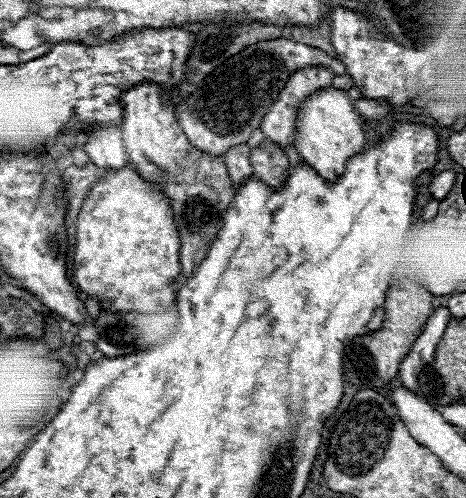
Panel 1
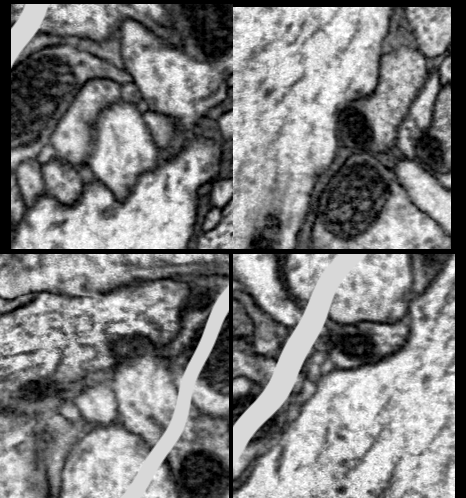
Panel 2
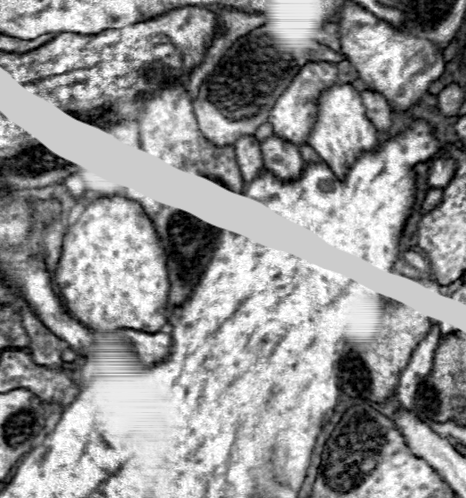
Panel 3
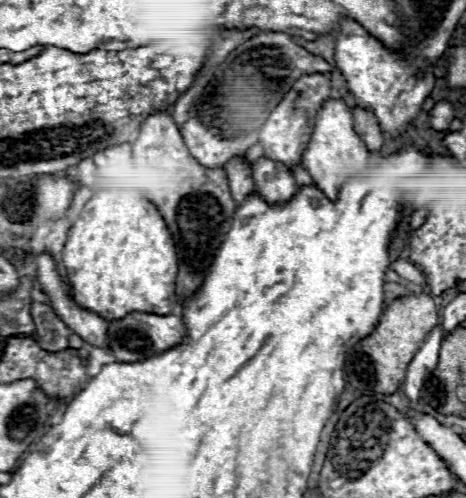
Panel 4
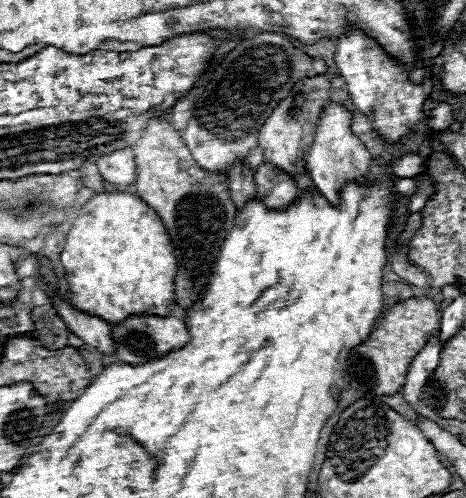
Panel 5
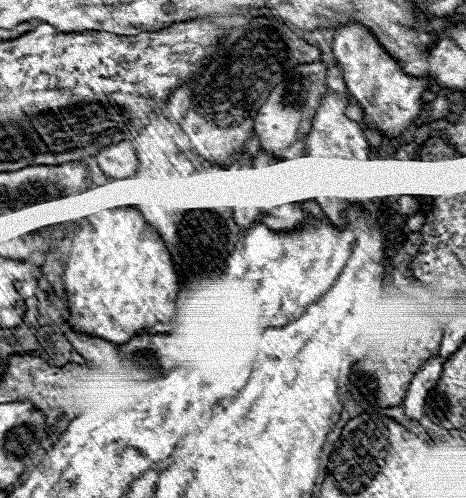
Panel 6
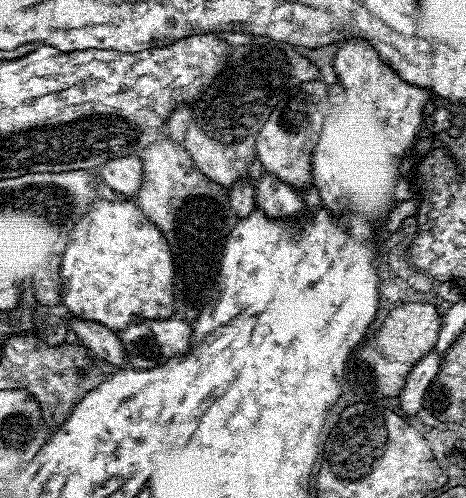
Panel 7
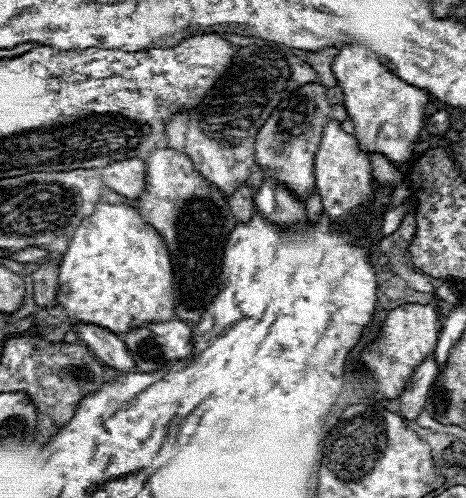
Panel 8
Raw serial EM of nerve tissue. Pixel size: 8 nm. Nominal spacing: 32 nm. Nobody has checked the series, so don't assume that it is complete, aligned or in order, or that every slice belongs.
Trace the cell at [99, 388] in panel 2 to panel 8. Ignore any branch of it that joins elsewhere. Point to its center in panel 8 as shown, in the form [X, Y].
[127, 179]

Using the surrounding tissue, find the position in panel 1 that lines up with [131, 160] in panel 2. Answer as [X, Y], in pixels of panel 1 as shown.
[340, 149]

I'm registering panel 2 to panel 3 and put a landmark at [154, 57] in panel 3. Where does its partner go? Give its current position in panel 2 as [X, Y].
[130, 332]

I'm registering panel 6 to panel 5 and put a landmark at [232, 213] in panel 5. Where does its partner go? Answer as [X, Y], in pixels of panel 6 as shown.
[235, 230]

